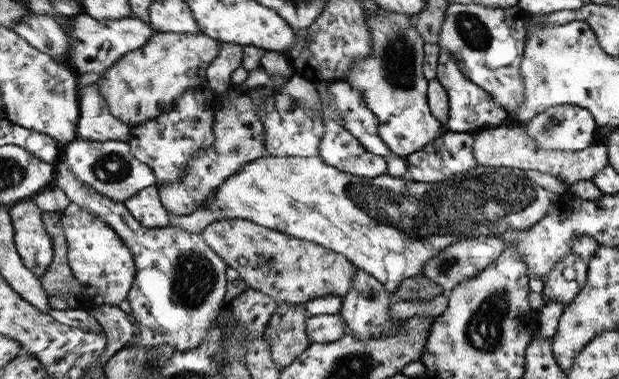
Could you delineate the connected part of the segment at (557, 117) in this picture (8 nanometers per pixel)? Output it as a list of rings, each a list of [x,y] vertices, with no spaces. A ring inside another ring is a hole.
[[[556,105],[546,108],[546,111],[536,114],[530,122],[522,124],[527,134],[537,142],[543,150],[562,150],[571,152],[583,151],[599,142],[598,129],[595,117],[587,108],[580,108],[574,105]]]

